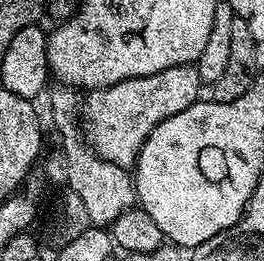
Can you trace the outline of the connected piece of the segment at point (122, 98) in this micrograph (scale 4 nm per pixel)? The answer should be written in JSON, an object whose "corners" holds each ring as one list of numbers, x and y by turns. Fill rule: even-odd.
{"corners":[[194,64,169,67,157,75,125,79,104,89,93,89,81,105,81,121,85,126,85,140,109,163,130,170,139,159,145,139,165,119,185,111,185,107,200,100,201,82]]}

